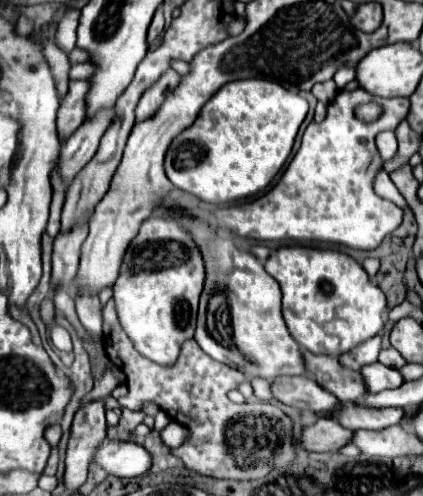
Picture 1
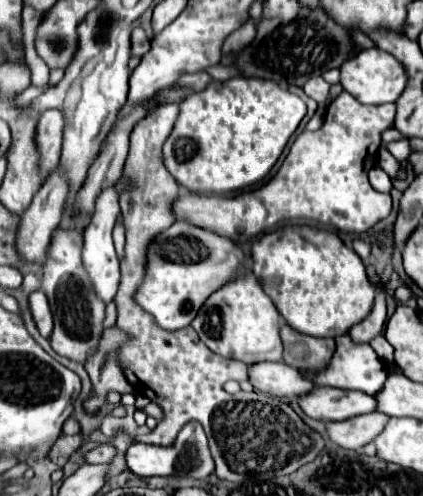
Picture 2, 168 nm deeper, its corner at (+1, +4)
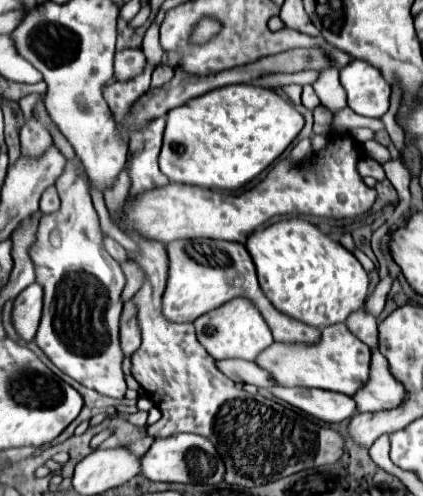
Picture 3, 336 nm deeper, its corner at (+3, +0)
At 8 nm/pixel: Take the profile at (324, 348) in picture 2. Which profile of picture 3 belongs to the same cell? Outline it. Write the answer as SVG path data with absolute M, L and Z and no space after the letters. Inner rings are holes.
M207 238L175 240L167 244L167 256L169 256L169 278L167 278L167 288L163 292L163 316L169 322L193 322L205 312L219 308L227 300L245 296L253 300L253 304L263 314L265 322L273 332L275 342L317 344L321 340L321 330L301 324L289 316L283 316L273 308L273 304L265 298L265 294L259 288L255 264L243 244L207 240ZM243 264L245 264L245 282L243 282Z

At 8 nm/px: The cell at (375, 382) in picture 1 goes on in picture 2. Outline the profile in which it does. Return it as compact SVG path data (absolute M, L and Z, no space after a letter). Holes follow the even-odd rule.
M343 334L343 336L337 336L337 350L331 356L331 364L327 364L327 370L323 368L321 372L315 372L315 376L309 372L303 372L303 376L307 380L311 380L315 386L333 386L333 388L341 388L341 390L361 390L361 392L373 396L379 392L379 388L383 388L383 380L387 380L387 368L369 344L353 342L349 334Z

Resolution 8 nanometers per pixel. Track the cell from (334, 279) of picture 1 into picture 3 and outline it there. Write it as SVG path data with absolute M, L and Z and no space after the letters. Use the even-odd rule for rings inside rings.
M291 218L291 220L281 220L277 224L271 224L267 228L255 230L249 236L249 242L245 246L257 266L257 274L265 286L265 296L271 300L271 304L279 312L283 312L307 326L323 330L327 326L345 322L351 312L363 308L367 290L369 290L367 272L363 270L359 260L347 248L343 248L339 242L333 242L329 236L325 236L317 226L309 224L307 220Z

